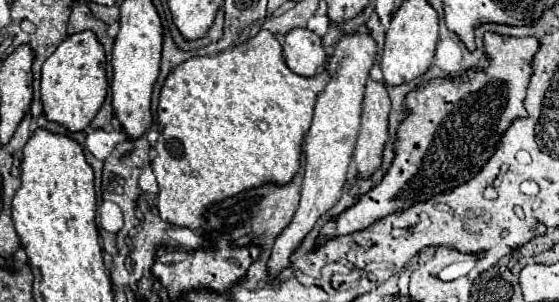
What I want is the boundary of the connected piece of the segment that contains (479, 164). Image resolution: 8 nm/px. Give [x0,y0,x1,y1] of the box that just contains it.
[317,32,541,246]

